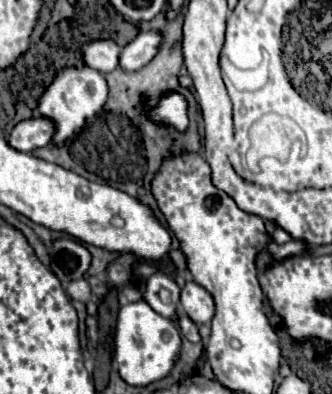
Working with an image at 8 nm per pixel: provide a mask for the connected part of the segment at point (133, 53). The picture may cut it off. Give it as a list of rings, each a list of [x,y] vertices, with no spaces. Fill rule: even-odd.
[[[140,32],[134,40],[130,40],[120,52],[120,68],[126,72],[140,70],[146,66],[158,52],[160,34],[158,32]]]

